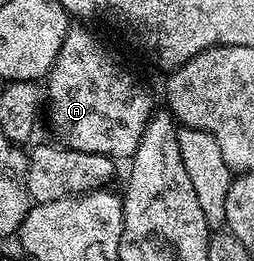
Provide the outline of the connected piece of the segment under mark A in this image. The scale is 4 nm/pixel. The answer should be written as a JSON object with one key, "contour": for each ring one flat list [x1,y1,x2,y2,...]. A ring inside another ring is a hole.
{"contour":[[77,23,69,28,67,35,63,39,63,47,59,49,59,55,55,59,55,63,51,67,47,78,47,117,49,113,49,125,53,128,53,133,60,144,65,145,68,149,74,149,75,151,87,151,88,153,98,153,104,157,112,157,114,159,132,158,134,151,139,147,139,139,143,139,143,131,147,127,147,123,153,117,155,112,155,106,153,106,153,97,149,94,149,89,132,73,129,69,124,69,111,54,105,50,105,45,92,33,89,29,84,29,84,24]]}

